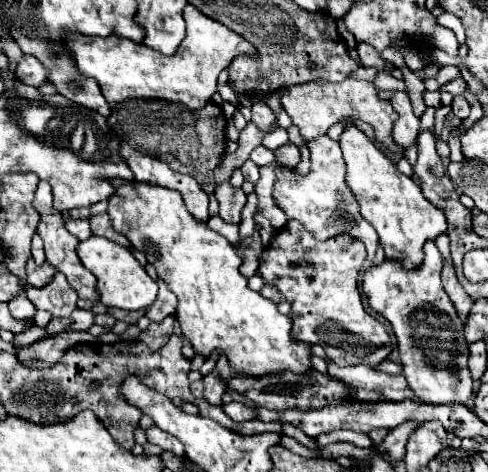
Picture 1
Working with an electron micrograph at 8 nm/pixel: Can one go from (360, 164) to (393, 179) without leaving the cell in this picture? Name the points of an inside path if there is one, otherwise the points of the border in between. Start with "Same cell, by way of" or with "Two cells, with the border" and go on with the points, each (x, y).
Same cell, by way of (374, 177)

